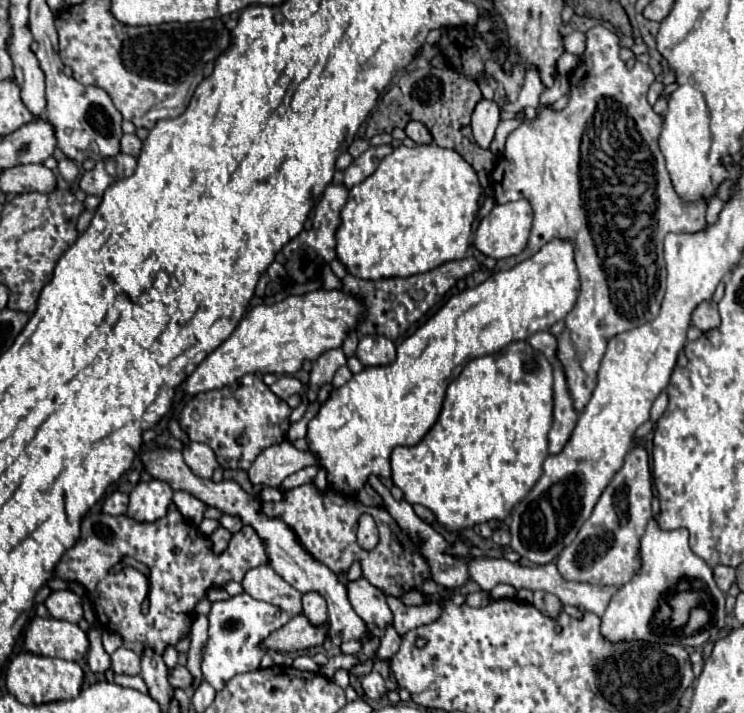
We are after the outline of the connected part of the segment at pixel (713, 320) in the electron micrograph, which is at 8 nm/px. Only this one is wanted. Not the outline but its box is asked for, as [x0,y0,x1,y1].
[692,300,718,332]

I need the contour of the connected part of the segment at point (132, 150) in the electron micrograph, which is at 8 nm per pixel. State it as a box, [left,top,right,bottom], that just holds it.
[122,134,142,158]

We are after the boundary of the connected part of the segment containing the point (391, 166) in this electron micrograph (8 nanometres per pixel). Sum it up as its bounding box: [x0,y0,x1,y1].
[336,144,484,280]

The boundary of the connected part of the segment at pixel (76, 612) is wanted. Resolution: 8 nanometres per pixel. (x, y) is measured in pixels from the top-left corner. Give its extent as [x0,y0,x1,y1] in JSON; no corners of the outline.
[44,590,82,624]

